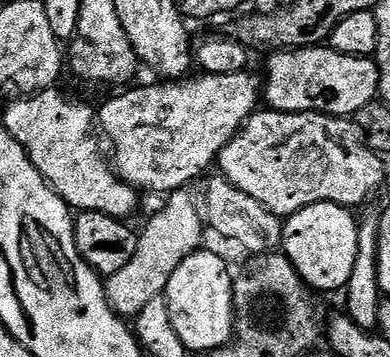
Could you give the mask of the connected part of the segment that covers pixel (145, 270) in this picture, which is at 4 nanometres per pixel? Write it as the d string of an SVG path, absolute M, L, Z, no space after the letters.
M190 191L171 193L165 201L166 206L140 229L136 255L132 255L132 259L121 271L116 271L116 275L105 278L106 297L110 301L110 307L123 319L137 317L147 303L163 296L168 287L168 279L172 279L172 271L176 271L176 267L180 267L188 255L203 248L204 214L199 202L194 202Z

